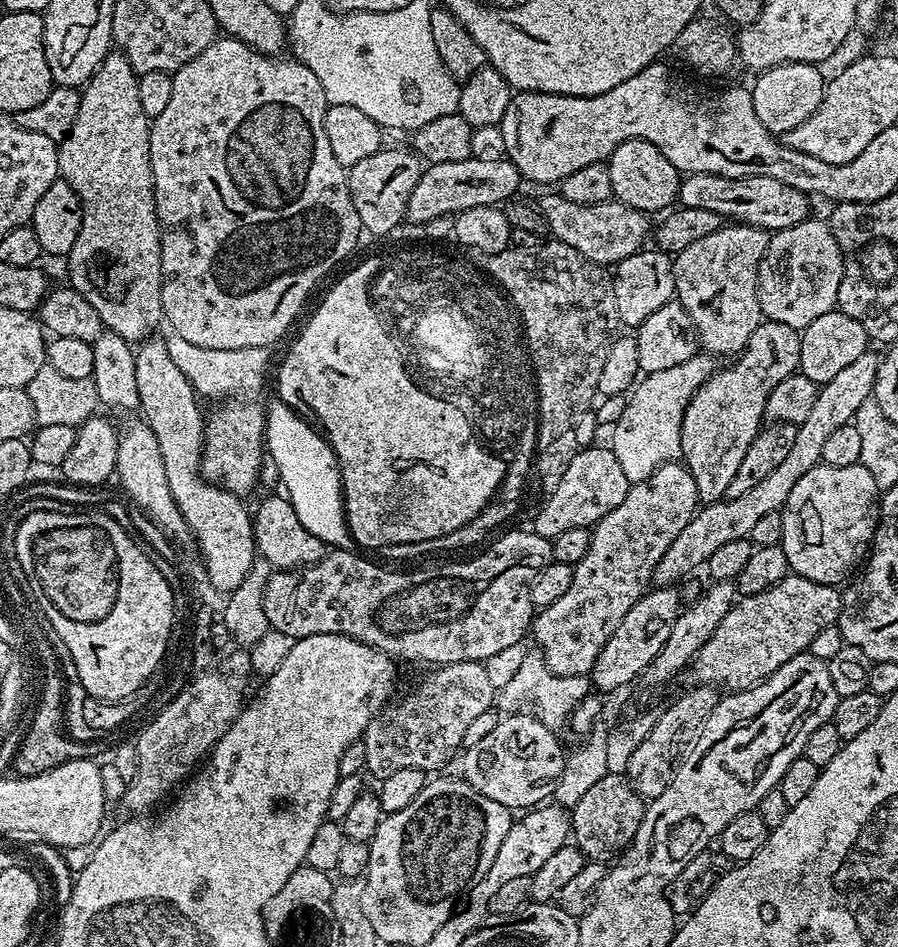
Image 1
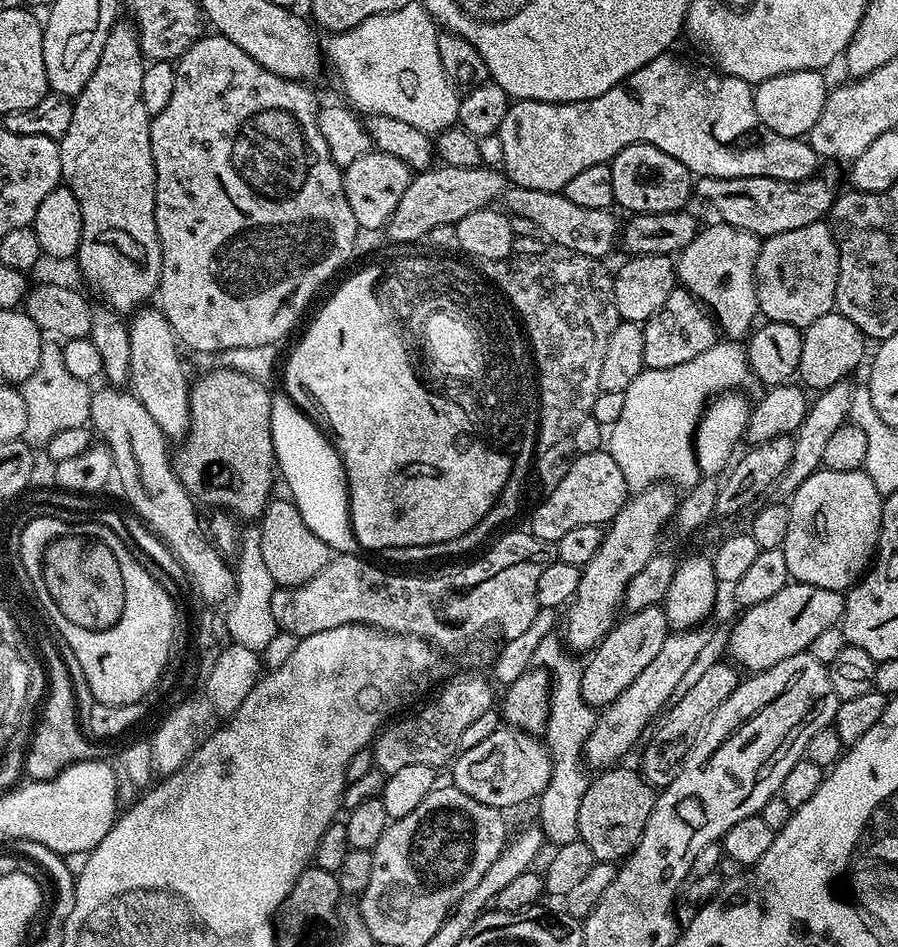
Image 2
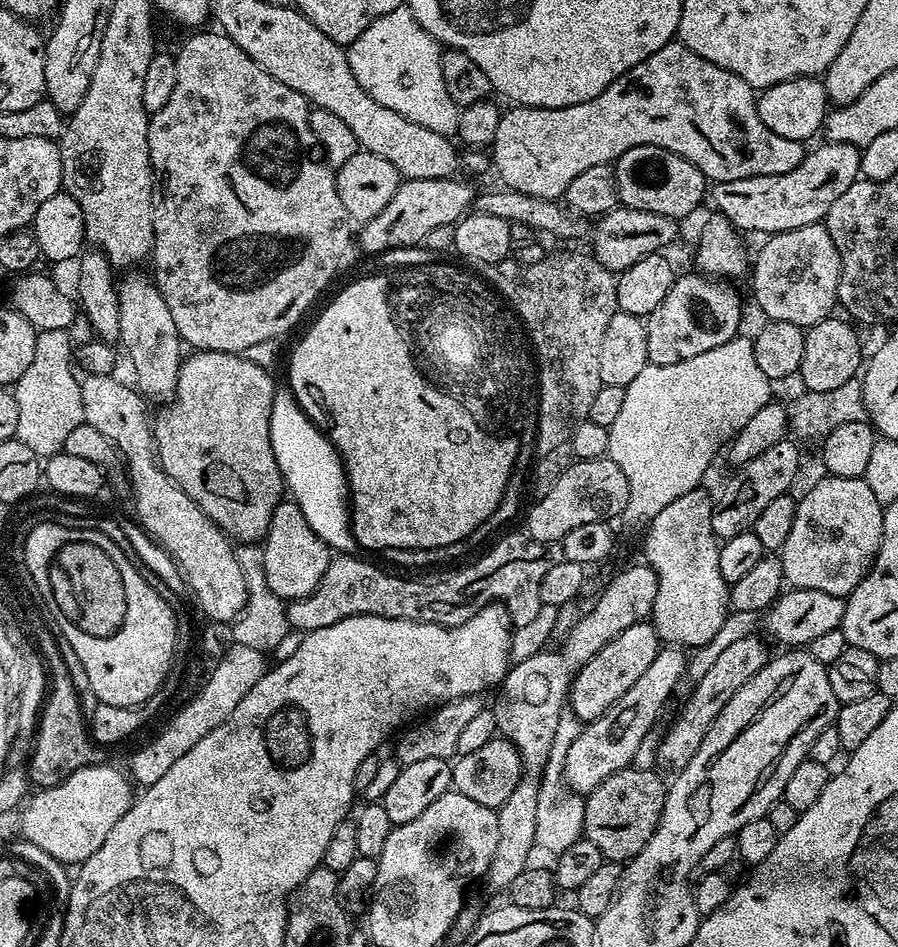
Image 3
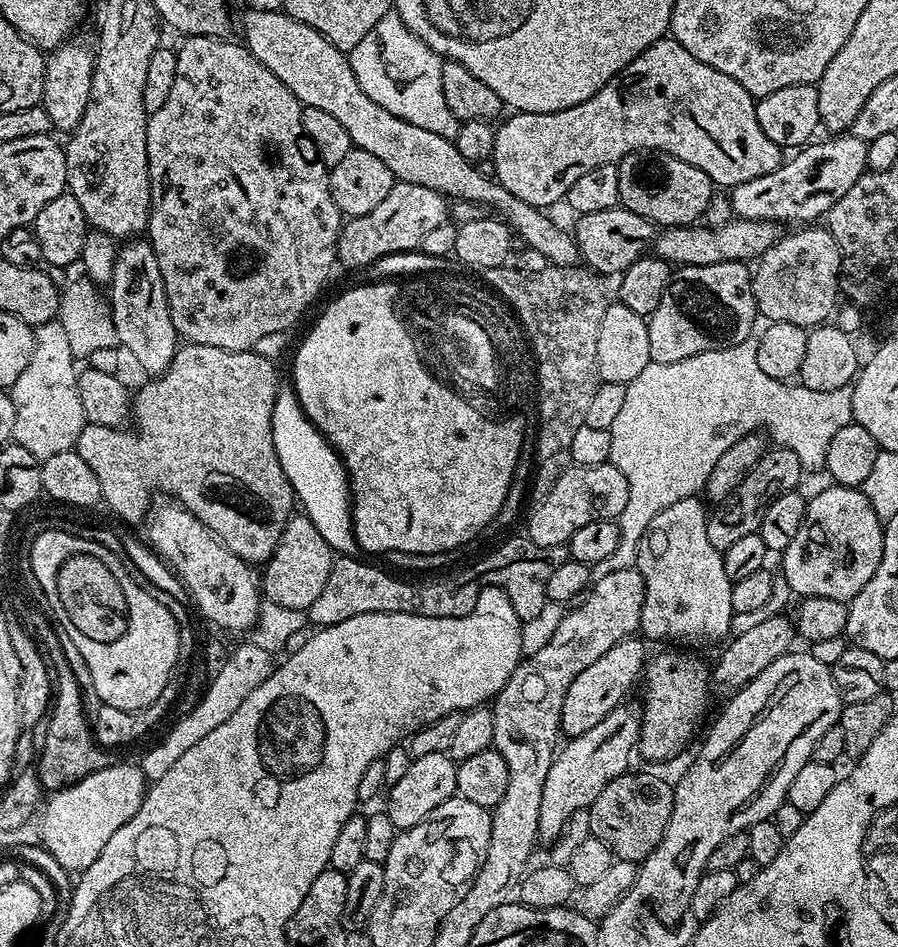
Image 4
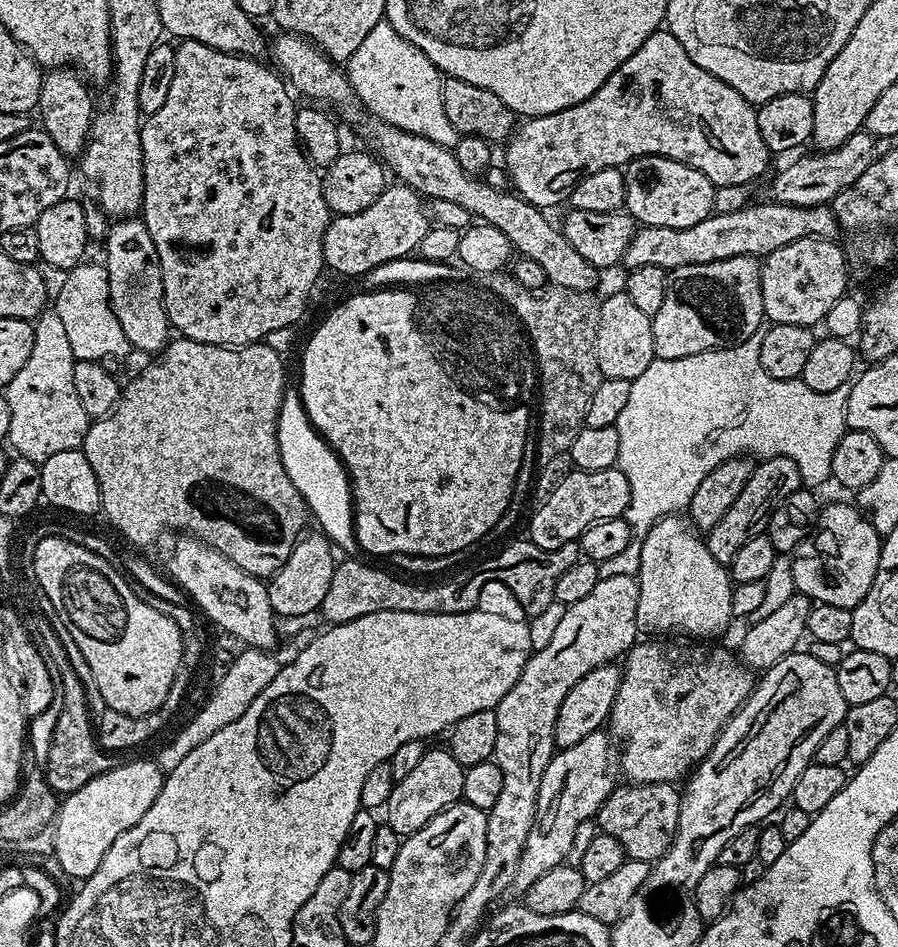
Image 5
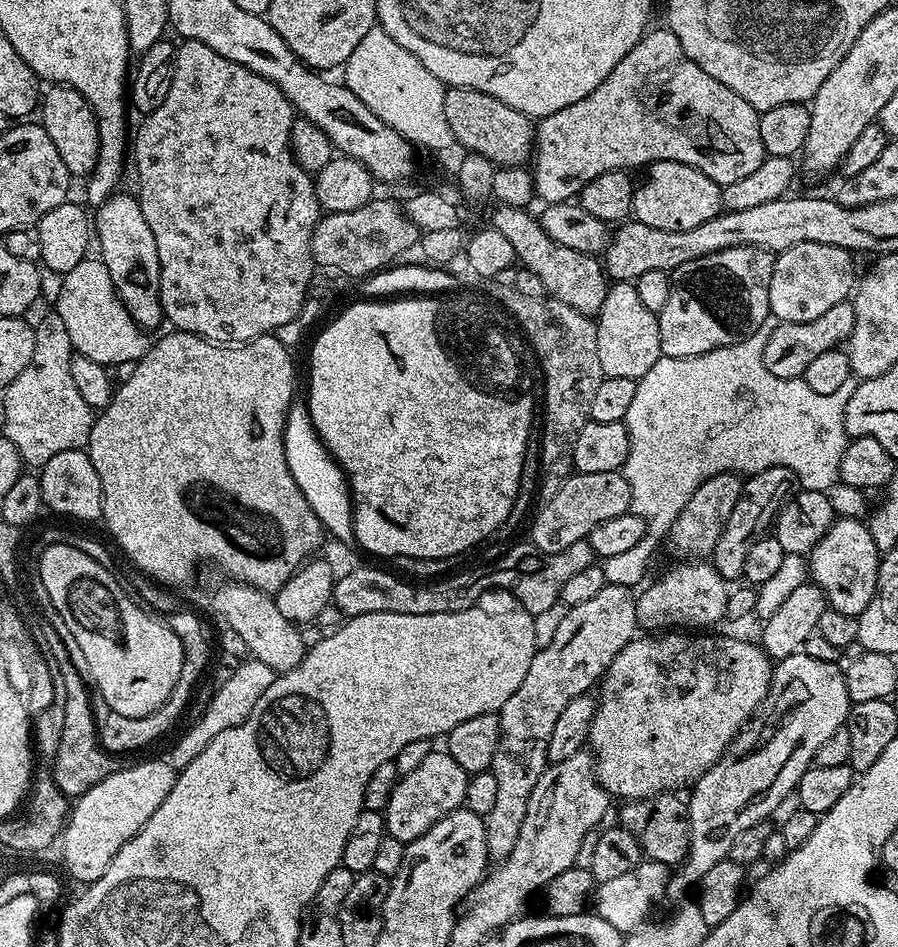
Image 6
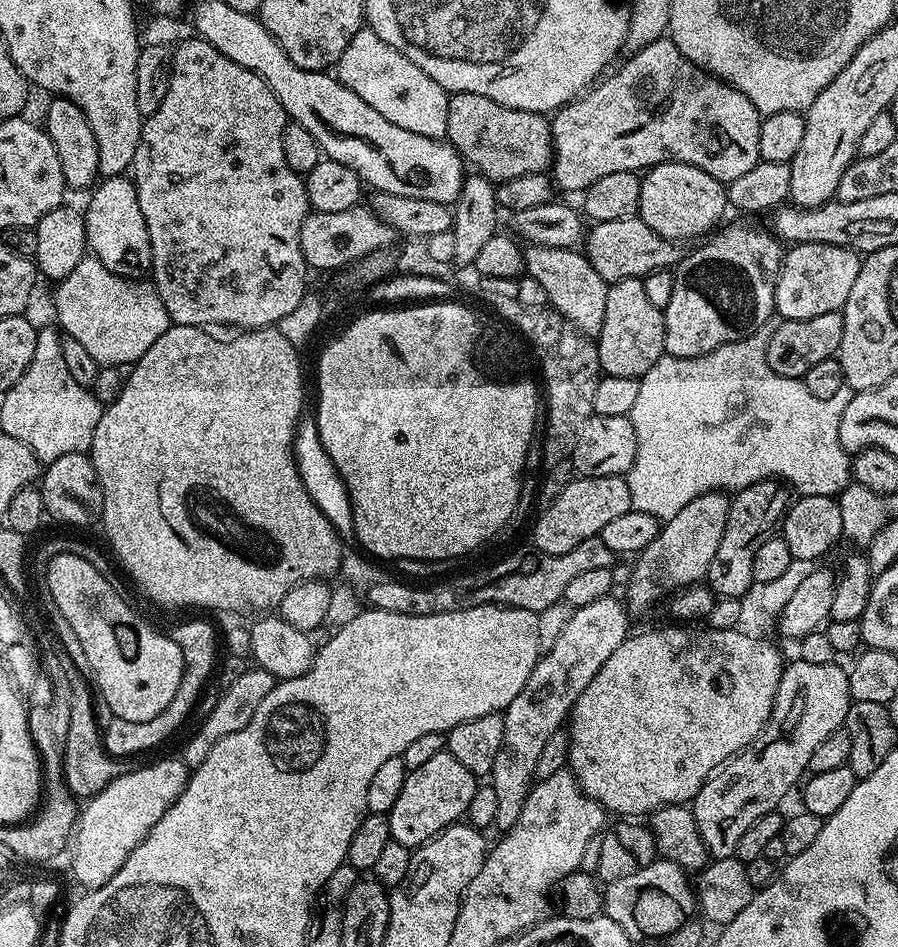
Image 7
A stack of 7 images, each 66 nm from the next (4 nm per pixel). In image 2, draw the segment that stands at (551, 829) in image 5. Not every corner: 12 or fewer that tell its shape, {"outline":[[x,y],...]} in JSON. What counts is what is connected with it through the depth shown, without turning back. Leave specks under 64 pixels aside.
{"outline":[[701,626],[669,631],[650,666],[597,715],[585,761],[607,770],[689,679]]}

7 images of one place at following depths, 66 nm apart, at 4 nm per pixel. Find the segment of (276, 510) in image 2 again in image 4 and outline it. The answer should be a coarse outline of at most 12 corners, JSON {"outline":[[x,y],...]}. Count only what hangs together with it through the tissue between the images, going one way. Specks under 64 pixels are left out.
{"outline":[[293,514],[263,565],[262,596],[305,611],[334,567],[308,515]]}

